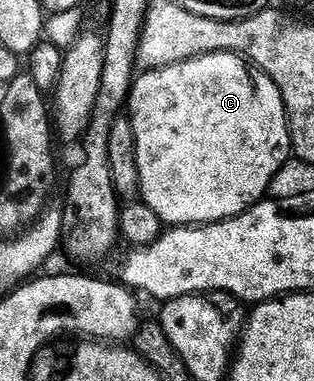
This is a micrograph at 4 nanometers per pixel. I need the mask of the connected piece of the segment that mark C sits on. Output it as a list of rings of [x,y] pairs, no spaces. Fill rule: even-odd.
[[[227,51],[201,55],[183,63],[161,67],[158,71],[141,72],[135,78],[134,87],[130,91],[128,118],[136,137],[136,165],[140,173],[138,189],[141,202],[147,203],[156,213],[156,217],[160,217],[163,224],[166,225],[188,227],[207,223],[221,223],[224,219],[231,219],[240,213],[244,213],[255,203],[262,202],[264,196],[269,192],[272,177],[276,177],[276,173],[292,155],[290,123],[286,120],[286,106],[282,100],[280,89],[276,89],[276,85],[264,72],[251,65],[241,55],[233,55]]]

